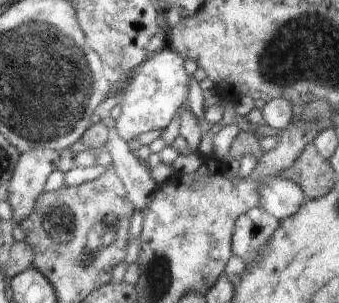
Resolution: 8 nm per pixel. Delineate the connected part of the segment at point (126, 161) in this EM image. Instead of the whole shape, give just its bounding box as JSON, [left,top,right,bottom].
[101,116,156,211]

